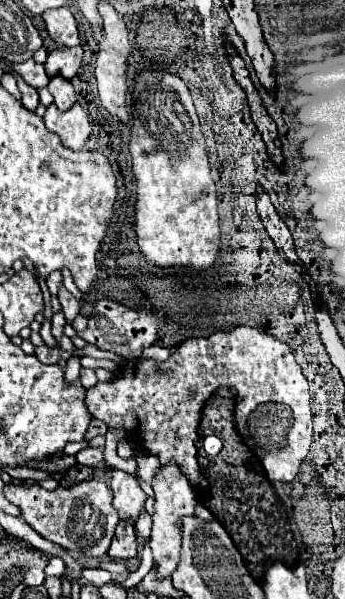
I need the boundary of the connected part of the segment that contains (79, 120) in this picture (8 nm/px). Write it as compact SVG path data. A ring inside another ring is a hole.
M54 103L48 105L44 123L52 133L60 137L62 145L66 145L72 151L82 149L92 133L90 121L78 103L72 105L68 111L60 111Z

